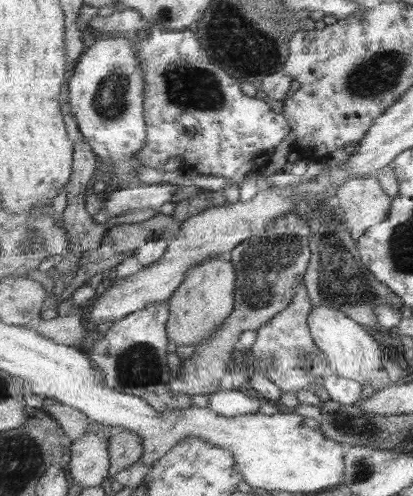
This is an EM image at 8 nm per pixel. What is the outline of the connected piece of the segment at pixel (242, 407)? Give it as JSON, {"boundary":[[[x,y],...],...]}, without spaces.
{"boundary":[[[217,391],[210,395],[210,410],[226,417],[257,414],[266,402],[260,395],[247,396],[240,391]]]}

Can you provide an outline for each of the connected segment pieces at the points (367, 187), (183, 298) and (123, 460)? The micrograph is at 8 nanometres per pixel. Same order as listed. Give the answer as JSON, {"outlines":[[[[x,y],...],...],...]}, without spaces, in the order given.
{"outlines":[[[[367,175],[341,184],[333,198],[339,202],[354,240],[359,240],[374,225],[387,221],[394,201],[383,191],[378,178]]],[[[229,256],[207,259],[205,263],[193,268],[185,282],[169,300],[172,315],[168,321],[168,338],[176,346],[197,347],[203,340],[209,339],[235,310],[238,273]]],[[[120,430],[117,434],[111,436],[110,442],[110,477],[125,470],[133,462],[141,460],[144,453],[144,442],[142,436],[137,432],[130,430]]]]}

